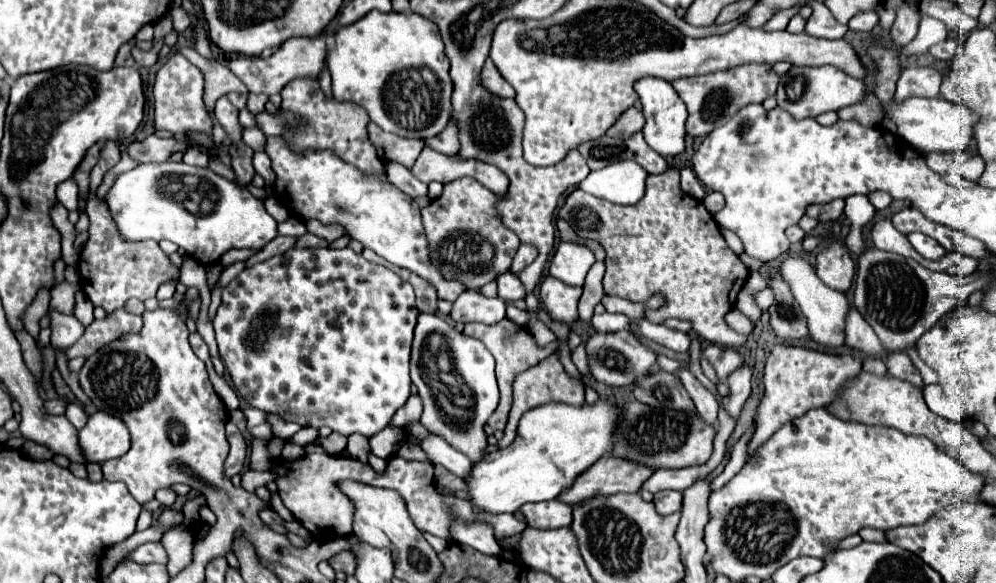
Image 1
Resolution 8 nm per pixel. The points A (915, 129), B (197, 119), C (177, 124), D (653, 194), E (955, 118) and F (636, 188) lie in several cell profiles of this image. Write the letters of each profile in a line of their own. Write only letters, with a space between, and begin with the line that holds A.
A E
B C
D
F

